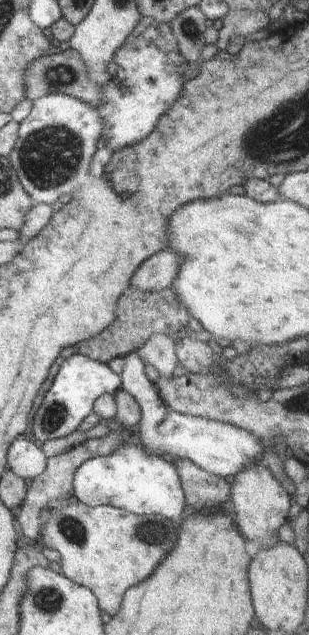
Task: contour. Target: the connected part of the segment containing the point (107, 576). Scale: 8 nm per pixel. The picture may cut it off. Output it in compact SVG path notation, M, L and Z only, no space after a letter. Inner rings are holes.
M72 503L68 507L50 510L50 521L42 527L40 544L47 552L56 552L61 560L62 573L72 583L90 589L98 601L101 611L116 615L122 604L124 593L146 581L160 563L174 551L178 541L178 527L181 521L174 521L164 515L135 515L113 506L88 507L84 503Z

